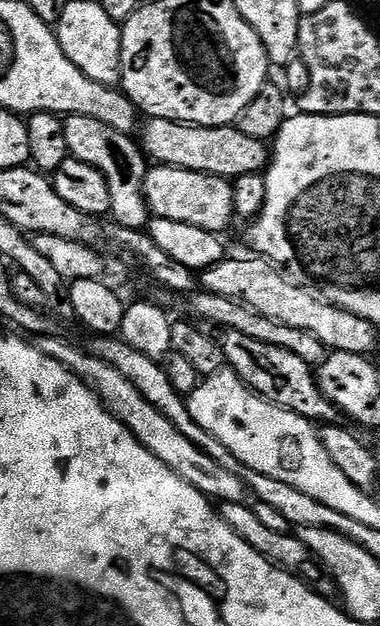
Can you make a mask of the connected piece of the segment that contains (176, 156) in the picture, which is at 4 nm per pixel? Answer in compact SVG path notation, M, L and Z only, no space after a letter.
M149 119L146 124L139 131L139 146L154 164L191 169L230 181L247 173L264 172L268 168L271 151L266 140L251 137L236 125L197 127L193 123L176 123L166 119Z

